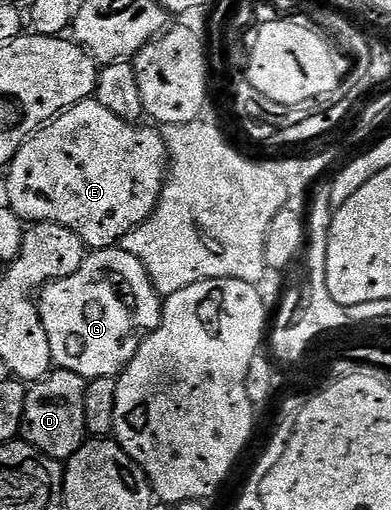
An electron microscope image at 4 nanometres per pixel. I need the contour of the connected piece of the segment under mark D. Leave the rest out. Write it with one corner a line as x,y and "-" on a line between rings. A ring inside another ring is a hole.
61,369
51,370
26,392
21,438
48,457
65,461
73,457
87,442
88,432
84,421
84,397
87,380
76,373

